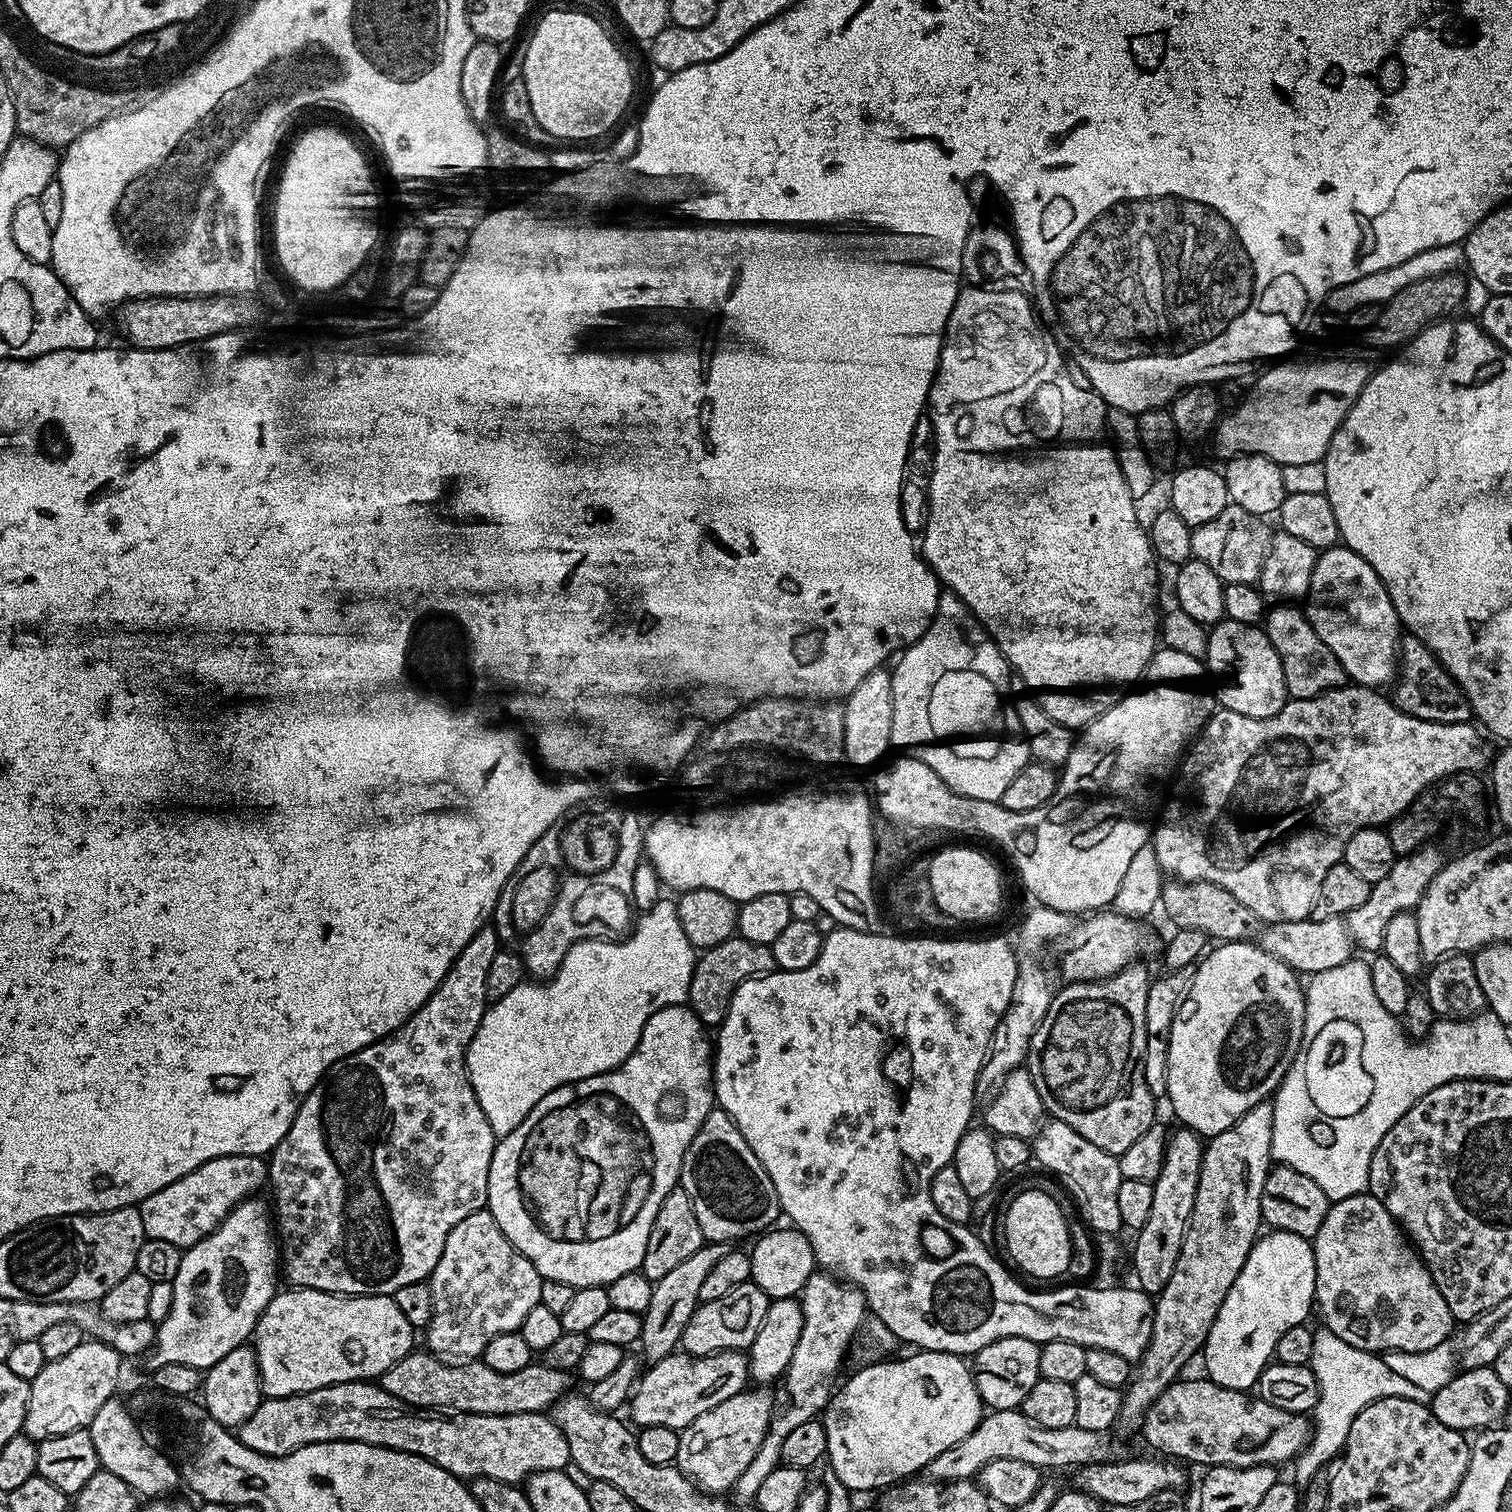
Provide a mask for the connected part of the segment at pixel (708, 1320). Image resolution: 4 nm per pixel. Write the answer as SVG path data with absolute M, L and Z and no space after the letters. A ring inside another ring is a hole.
M751 1282L730 1290L730 1294L722 1294L722 1298L714 1298L714 1302L697 1303L686 1330L682 1330L679 1347L690 1356L748 1350L766 1318L769 1303L765 1292Z

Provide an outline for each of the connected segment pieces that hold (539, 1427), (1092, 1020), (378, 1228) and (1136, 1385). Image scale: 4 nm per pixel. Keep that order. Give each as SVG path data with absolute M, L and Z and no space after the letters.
M351 1380L350 1382L342 1382L334 1386L326 1386L318 1390L310 1390L309 1392L299 1392L293 1396L270 1396L261 1399L258 1410L254 1410L254 1414L250 1414L250 1418L246 1418L246 1422L242 1422L238 1429L238 1435L241 1442L246 1446L250 1446L250 1450L254 1450L263 1456L285 1456L294 1450L298 1450L302 1446L310 1446L318 1442L330 1442L331 1440L353 1440L354 1442L366 1442L374 1446L382 1446L383 1448L393 1448L394 1450L402 1450L410 1454L418 1454L422 1458L426 1458L430 1462L434 1462L438 1466L442 1466L442 1470L446 1470L450 1474L461 1478L490 1478L498 1482L506 1482L507 1484L519 1485L521 1481L532 1475L534 1472L542 1470L564 1470L570 1464L570 1446L566 1446L566 1434L562 1434L562 1430L554 1421L551 1415L542 1412L531 1412L530 1414L506 1414L505 1416L483 1416L482 1414L470 1414L469 1412L454 1412L451 1410L413 1410L411 1407L405 1406L401 1400L394 1398L394 1394L386 1394L386 1390L382 1390L379 1383L369 1382L367 1380Z
M1144 962L1128 964L1121 972L1115 972L1112 976L1107 976L1101 980L1077 980L1075 982L1065 983L1064 989L1057 991L1052 997L1050 1006L1046 1010L1046 1018L1042 1018L1042 1022L1038 1026L1038 1030L1034 1030L1034 1034L1028 1043L1028 1054L1026 1057L1026 1067L1030 1078L1034 1078L1034 1086L1038 1086L1038 1094L1044 1103L1044 1111L1049 1117L1066 1122L1066 1126L1070 1126L1078 1134L1082 1134L1082 1138L1086 1138L1086 1142L1094 1142L1094 1146L1106 1150L1111 1156L1119 1157L1129 1146L1138 1138L1142 1138L1142 1134L1146 1134L1146 1130L1150 1130L1157 1123L1156 1120L1156 1104L1157 1097L1152 1095L1150 1086L1146 1086L1146 1074L1144 1073L1144 1055L1146 1054L1146 994L1150 983L1150 975L1148 976L1148 968Z
M485 926L478 930L478 934L474 934L474 938L470 938L470 942L466 942L466 946L458 954L458 958L450 966L450 970L446 974L446 978L442 978L442 982L434 990L434 994L427 1002L420 1007L410 1019L404 1023L398 1030L394 1030L389 1036L384 1036L376 1044L366 1046L362 1050L358 1050L354 1054L350 1054L346 1058L339 1060L334 1066L330 1066L328 1071L320 1077L320 1081L312 1087L308 1095L304 1097L304 1101L300 1103L298 1114L294 1118L294 1122L290 1126L290 1130L286 1130L286 1134L282 1138L282 1142L278 1142L278 1146L273 1148L270 1153L270 1159L267 1161L268 1180L270 1188L276 1191L276 1208L274 1204L274 1224L278 1229L278 1252L282 1257L282 1276L289 1281L287 1282L294 1288L313 1288L314 1290L322 1290L323 1292L334 1292L342 1296L392 1296L398 1290L402 1290L402 1286L410 1286L410 1282L418 1282L419 1280L427 1281L431 1277L434 1266L438 1266L438 1258L442 1258L442 1246L446 1246L446 1238L450 1238L450 1230L454 1226L458 1226L458 1222L462 1222L462 1218L466 1218L475 1212L485 1211L488 1203L488 1179L490 1178L490 1162L492 1155L498 1143L498 1137L492 1133L490 1122L486 1118L486 1114L482 1110L482 1106L478 1102L478 1098L472 1089L472 1083L468 1077L468 1069L464 1066L464 1059L468 1053L470 1042L474 1038L474 1034L478 1030L478 1026L482 1022L484 1013L489 1007L490 1001L486 994L486 977L490 971L490 965L494 954L502 951L502 944L496 937L496 932L492 926Z
M1265 1102L1246 1110L1234 1126L1222 1130L1204 1144L1198 1194L1194 1198L1194 1210L1188 1219L1182 1250L1174 1274L1170 1274L1170 1282L1166 1282L1159 1296L1155 1297L1156 1313L1148 1349L1138 1361L1140 1369L1135 1369L1134 1378L1128 1380L1123 1389L1115 1432L1124 1436L1137 1435L1143 1429L1144 1415L1150 1405L1162 1390L1176 1383L1188 1359L1203 1349L1210 1326L1230 1286L1234 1286L1234 1278L1238 1278L1262 1232L1262 1190L1268 1169L1274 1164L1273 1128L1274 1110L1271 1103Z

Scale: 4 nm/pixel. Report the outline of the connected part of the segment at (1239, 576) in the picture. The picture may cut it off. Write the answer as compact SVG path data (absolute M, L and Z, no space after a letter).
M1229 502L1218 518L1210 518L1210 522L1192 529L1193 557L1206 562L1206 566L1210 566L1210 570L1214 570L1214 574L1218 574L1225 584L1256 584L1264 569L1274 535L1273 529L1268 529L1268 523L1265 517L1250 514L1250 510L1242 510L1242 506Z

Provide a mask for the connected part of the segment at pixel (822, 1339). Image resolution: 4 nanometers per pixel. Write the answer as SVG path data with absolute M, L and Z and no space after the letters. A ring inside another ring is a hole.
M823 1270L812 1273L798 1299L802 1308L802 1318L805 1321L802 1325L801 1337L794 1349L794 1356L790 1359L788 1369L782 1377L784 1409L781 1412L779 1409L773 1415L762 1446L754 1454L754 1462L750 1462L742 1478L738 1478L734 1496L736 1495L735 1499L740 1502L755 1501L758 1486L762 1486L762 1482L766 1482L766 1477L781 1463L782 1442L786 1442L790 1430L802 1426L802 1422L817 1419L827 1408L834 1391L832 1379L835 1378L840 1362L856 1336L856 1331L859 1328L861 1331L866 1320L866 1305L860 1289Z

